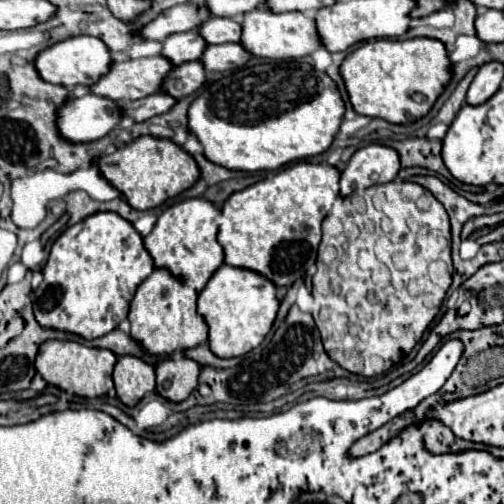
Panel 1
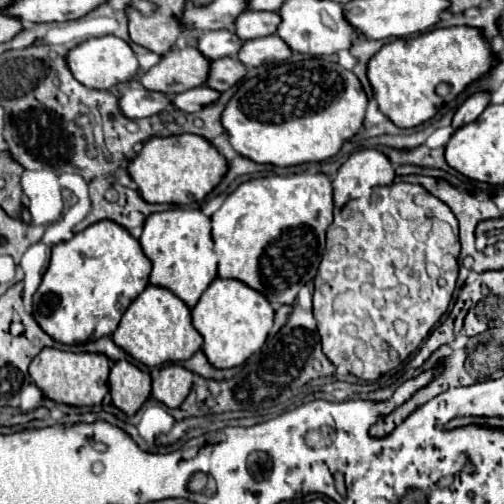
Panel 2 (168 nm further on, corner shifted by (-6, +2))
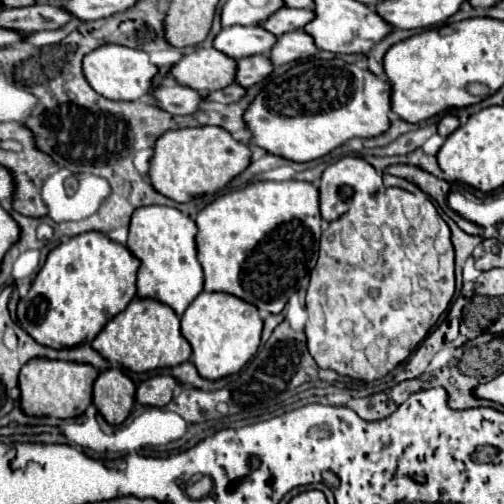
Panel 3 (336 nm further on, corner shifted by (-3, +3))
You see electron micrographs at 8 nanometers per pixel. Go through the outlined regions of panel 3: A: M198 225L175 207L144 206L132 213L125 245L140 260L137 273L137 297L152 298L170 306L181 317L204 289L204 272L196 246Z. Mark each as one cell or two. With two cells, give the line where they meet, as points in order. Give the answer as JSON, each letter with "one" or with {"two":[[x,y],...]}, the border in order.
{"A":"one"}

